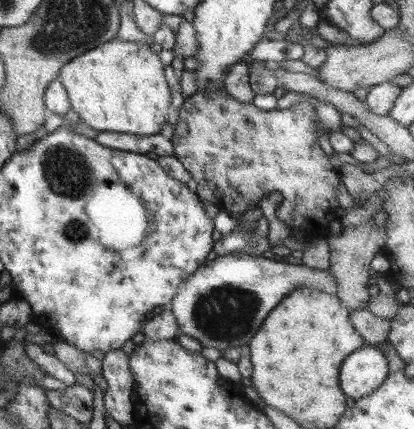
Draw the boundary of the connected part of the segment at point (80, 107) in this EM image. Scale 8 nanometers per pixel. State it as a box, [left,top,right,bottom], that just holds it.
[59,37,170,136]

